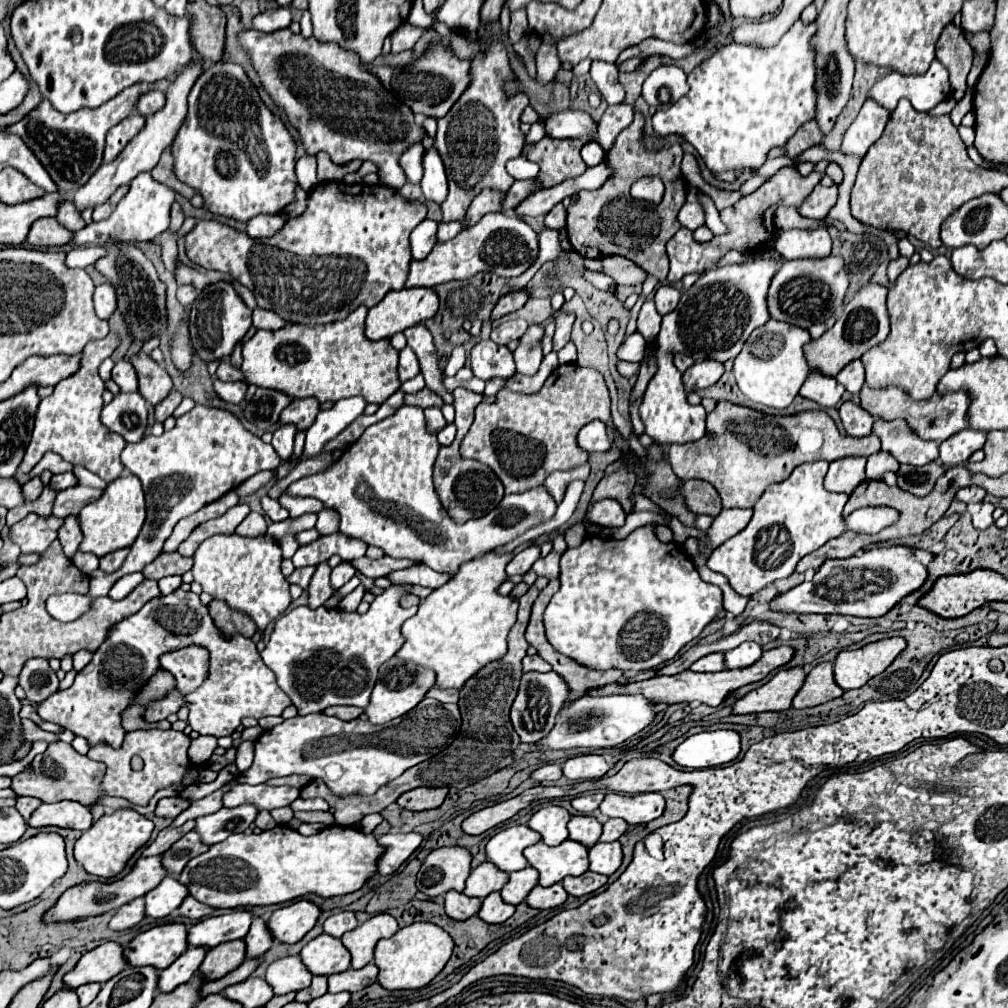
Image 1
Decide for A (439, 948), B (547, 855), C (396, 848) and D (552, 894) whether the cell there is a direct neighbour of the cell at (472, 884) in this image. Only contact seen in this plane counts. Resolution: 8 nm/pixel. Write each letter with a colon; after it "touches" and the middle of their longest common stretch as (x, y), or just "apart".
A: apart
B: apart
C: apart
D: apart

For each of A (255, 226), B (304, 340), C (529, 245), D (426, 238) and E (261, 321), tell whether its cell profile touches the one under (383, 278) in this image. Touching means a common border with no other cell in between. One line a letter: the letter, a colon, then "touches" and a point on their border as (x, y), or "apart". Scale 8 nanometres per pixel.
A: touches (267, 237)
B: touches (329, 322)
C: touches (406, 274)
D: touches (409, 237)
E: touches (274, 312)

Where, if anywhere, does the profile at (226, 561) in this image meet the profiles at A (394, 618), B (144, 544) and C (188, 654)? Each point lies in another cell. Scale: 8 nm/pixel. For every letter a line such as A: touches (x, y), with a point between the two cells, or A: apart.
A: touches (280, 615)
B: apart
C: apart

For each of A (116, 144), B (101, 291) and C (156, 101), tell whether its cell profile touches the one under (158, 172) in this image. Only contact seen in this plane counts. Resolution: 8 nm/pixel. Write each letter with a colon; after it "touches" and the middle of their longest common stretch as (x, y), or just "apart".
A: apart
B: apart
C: apart

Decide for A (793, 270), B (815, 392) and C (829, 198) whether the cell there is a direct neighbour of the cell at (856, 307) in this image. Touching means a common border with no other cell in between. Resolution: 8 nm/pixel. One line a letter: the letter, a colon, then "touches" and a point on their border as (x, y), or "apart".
A: touches (841, 307)
B: touches (822, 374)
C: apart

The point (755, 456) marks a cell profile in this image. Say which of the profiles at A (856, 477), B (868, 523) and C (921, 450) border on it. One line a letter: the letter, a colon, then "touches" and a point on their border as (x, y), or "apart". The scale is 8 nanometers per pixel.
A: touches (847, 457)
B: touches (788, 476)
C: touches (879, 439)

